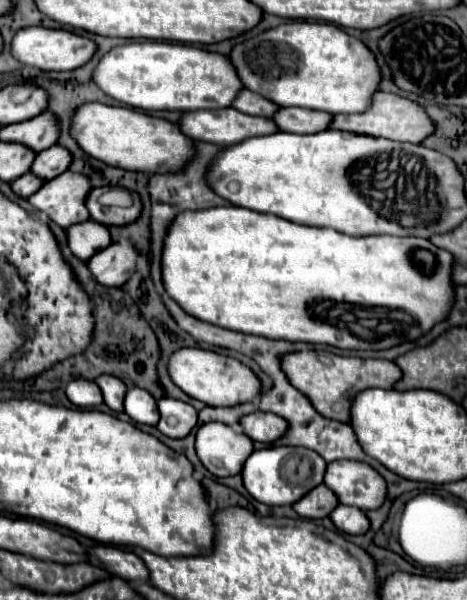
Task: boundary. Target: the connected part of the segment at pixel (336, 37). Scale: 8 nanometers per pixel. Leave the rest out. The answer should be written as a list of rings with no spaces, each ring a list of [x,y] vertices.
[[[323,22],[281,24],[279,28],[267,30],[235,46],[229,58],[247,90],[261,94],[279,106],[299,106],[299,108],[323,110],[329,114],[365,112],[371,106],[373,94],[379,90],[381,82],[381,70],[375,60],[375,54],[359,38],[349,36],[335,24],[323,24]]]

